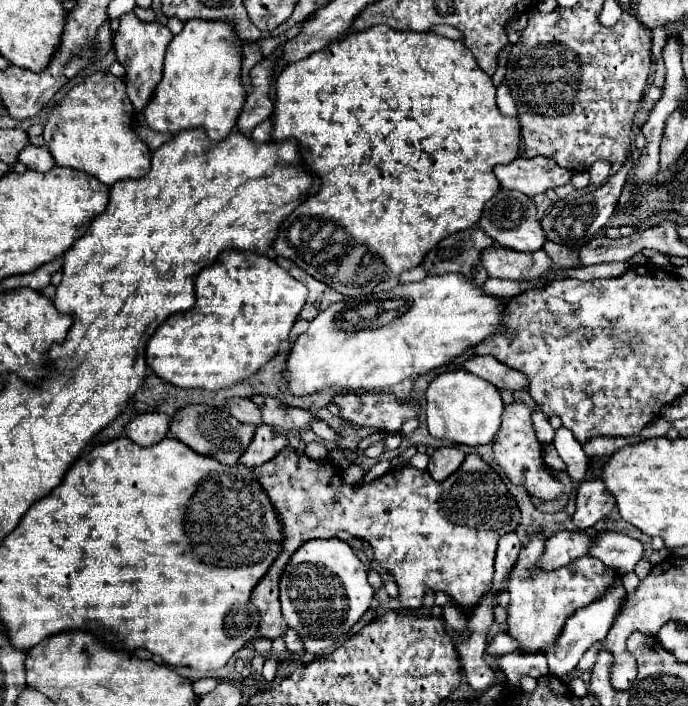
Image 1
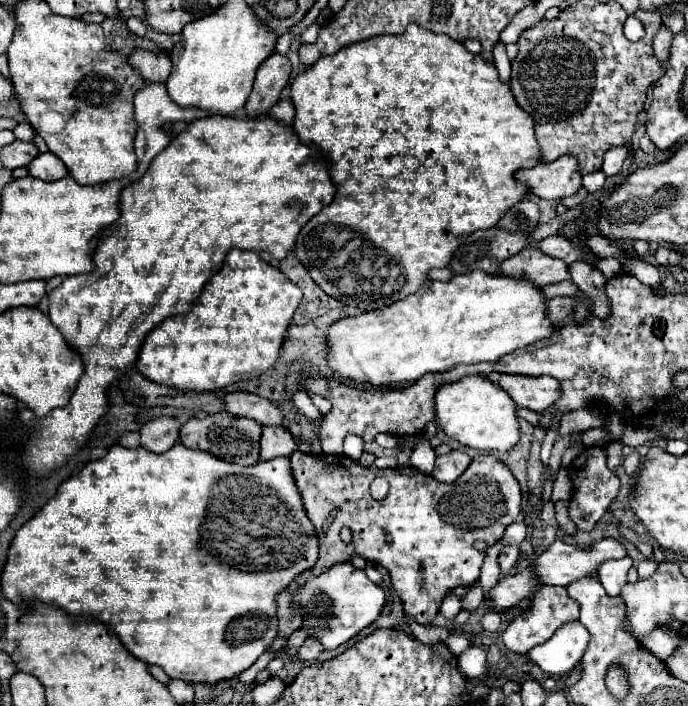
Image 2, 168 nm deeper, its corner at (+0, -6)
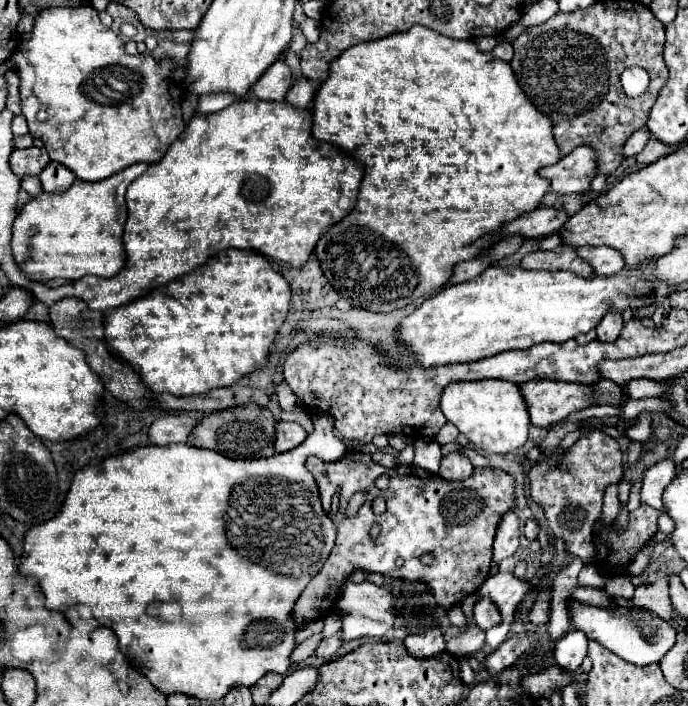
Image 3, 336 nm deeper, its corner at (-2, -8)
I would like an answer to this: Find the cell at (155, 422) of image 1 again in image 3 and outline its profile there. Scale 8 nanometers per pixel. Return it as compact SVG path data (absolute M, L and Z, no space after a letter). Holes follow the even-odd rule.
M162 416L150 424L148 440L154 446L168 446L174 442L186 442L188 434L198 422L192 416Z

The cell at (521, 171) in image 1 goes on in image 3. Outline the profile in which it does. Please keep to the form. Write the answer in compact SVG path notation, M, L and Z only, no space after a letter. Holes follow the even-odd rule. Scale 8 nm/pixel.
M578 146L568 156L564 156L558 164L546 166L538 170L538 174L550 180L550 190L558 194L572 194L572 192L588 192L590 182L596 176L594 172L596 156L594 150L588 146Z

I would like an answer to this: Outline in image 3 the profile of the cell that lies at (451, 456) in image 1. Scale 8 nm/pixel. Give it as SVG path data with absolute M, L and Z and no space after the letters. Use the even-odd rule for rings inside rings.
M452 452L442 458L438 476L442 476L448 482L460 482L460 480L466 480L472 474L472 470L474 470L474 466L470 464L470 460L464 454Z

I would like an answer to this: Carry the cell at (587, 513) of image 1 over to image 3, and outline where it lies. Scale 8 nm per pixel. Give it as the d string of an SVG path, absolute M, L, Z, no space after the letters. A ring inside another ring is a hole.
M594 430L572 444L556 466L534 464L528 472L530 496L544 508L550 530L556 538L562 538L566 542L566 550L582 558L586 566L592 566L596 556L592 528L602 512L604 490L610 484L622 480L622 470L622 450L618 442L612 436Z

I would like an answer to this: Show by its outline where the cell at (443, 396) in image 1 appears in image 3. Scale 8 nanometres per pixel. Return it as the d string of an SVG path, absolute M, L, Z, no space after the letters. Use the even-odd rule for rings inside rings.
M480 380L480 382L452 382L444 388L440 408L448 422L452 422L460 434L478 450L508 454L526 444L530 416L522 400L520 388L508 380Z

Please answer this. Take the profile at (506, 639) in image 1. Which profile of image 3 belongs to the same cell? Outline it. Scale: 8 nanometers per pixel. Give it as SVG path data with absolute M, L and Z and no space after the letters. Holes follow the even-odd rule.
M572 630L572 632L564 634L554 646L556 664L564 672L578 670L582 660L584 660L584 656L586 656L586 648L588 648L588 640L580 630Z

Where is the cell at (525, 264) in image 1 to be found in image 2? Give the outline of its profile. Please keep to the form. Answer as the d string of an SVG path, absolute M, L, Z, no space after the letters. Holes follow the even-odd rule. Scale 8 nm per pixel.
M526 246L516 256L504 260L500 266L500 274L514 278L528 278L538 286L570 280L568 264L564 260L556 260L534 246Z

